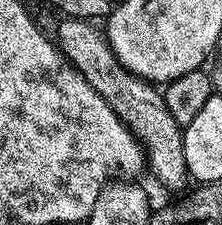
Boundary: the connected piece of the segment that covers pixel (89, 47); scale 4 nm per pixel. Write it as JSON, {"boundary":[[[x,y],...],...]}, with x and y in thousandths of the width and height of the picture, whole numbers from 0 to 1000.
{"boundary":[[[329,71],[275,84],[275,107],[243,142],[243,191],[288,253],[320,276],[477,436],[477,453],[514,507],[559,538],[559,556],[613,600],[617,622],[649,658],[658,747],[689,764],[698,791],[748,836],[802,844],[851,813],[856,787],[838,738],[838,667],[829,662],[829,573],[815,551],[784,542],[784,507],[748,489],[725,440],[730,409],[707,378],[644,356],[622,329],[568,311],[550,276],[514,240],[514,222],[486,200],[486,164],[464,138],[432,129],[437,111],[410,89],[356,89]]]}

